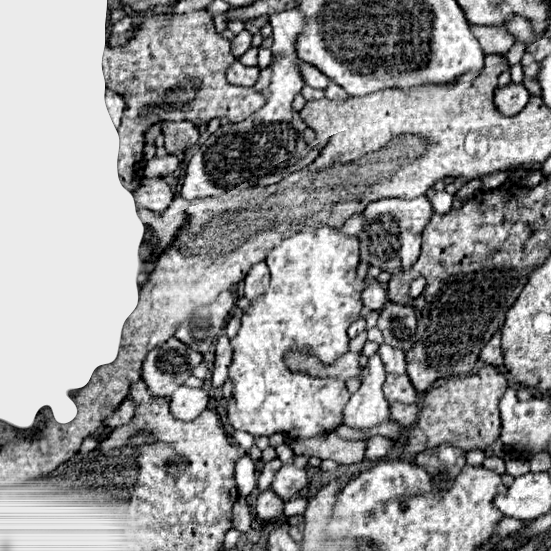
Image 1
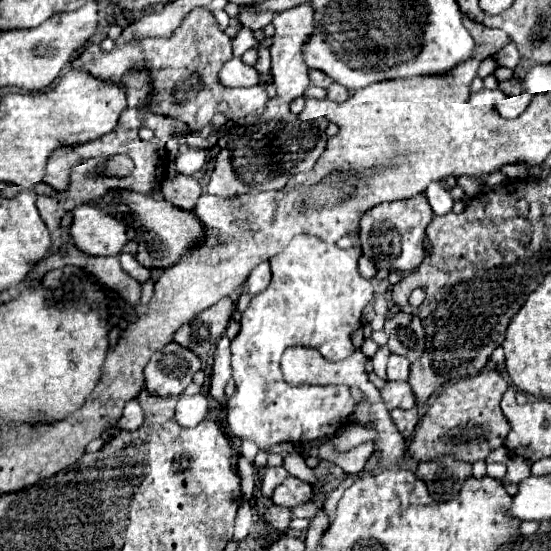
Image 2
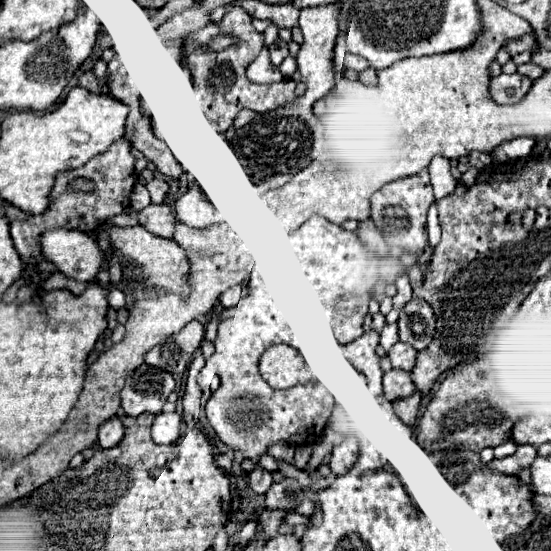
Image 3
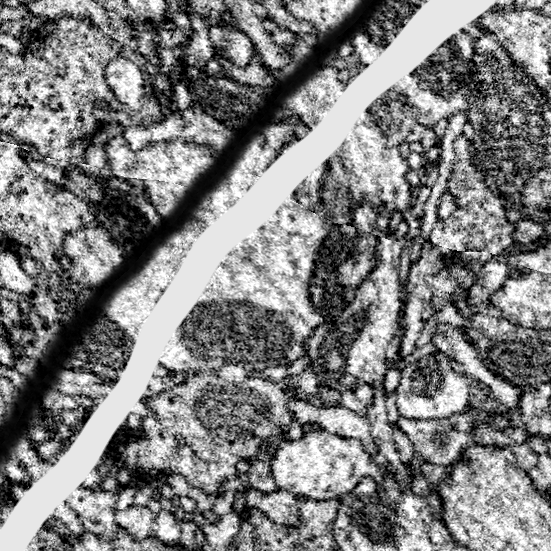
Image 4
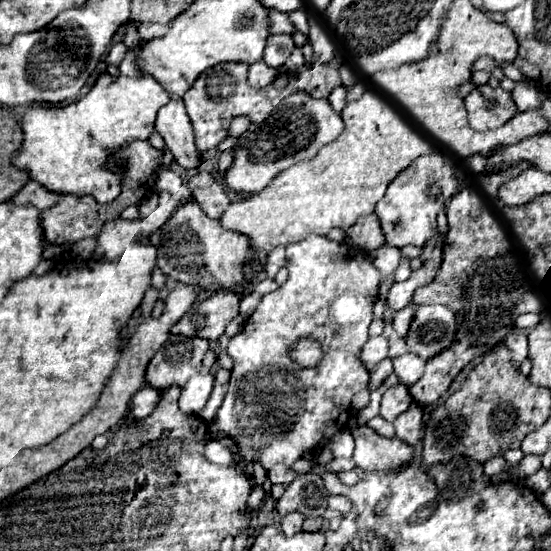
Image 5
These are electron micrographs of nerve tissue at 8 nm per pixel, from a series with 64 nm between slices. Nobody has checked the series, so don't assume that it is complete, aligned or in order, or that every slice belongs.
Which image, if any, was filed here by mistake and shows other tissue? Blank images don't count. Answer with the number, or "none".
4

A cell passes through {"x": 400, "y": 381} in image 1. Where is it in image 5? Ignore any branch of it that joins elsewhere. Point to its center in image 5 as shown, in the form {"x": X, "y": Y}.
{"x": 396, "y": 402}

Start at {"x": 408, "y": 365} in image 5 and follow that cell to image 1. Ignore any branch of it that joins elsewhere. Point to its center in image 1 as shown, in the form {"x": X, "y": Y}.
{"x": 395, "y": 362}

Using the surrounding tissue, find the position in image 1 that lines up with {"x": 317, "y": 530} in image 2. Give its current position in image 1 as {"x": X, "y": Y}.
{"x": 315, "y": 528}

